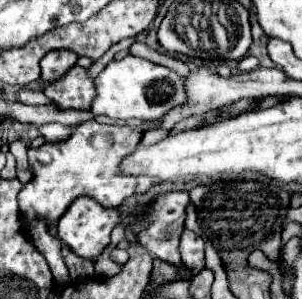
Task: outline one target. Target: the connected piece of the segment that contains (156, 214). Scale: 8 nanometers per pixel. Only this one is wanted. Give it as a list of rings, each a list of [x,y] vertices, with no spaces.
[[[167,191],[149,205],[137,205],[135,215],[129,223],[129,229],[135,233],[137,243],[143,249],[147,249],[151,255],[155,255],[157,259],[163,259],[173,265],[181,265],[177,245],[179,245],[179,237],[185,229],[183,221],[185,221],[185,205],[187,203],[189,203],[189,195],[185,191]]]

